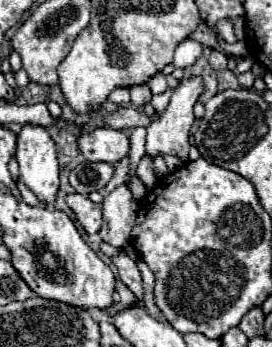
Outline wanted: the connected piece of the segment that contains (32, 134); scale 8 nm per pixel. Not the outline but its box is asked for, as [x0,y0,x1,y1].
[16,125,58,203]

